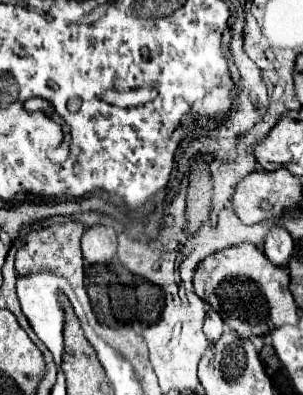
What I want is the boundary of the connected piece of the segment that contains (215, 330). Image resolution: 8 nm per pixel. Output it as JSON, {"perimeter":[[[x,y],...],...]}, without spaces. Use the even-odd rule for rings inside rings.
{"perimeter":[[[206,307],[206,321],[204,321],[204,335],[210,343],[216,343],[224,333],[224,323],[218,317],[218,313],[214,313],[214,309]]]}

